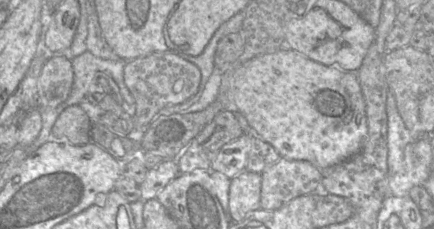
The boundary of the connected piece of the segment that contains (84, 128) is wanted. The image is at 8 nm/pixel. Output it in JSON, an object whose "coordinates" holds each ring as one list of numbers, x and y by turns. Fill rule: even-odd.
{"coordinates":[[72,105,65,108,56,119,51,135,60,143,72,145,85,145,91,141,91,120,78,106]]}

